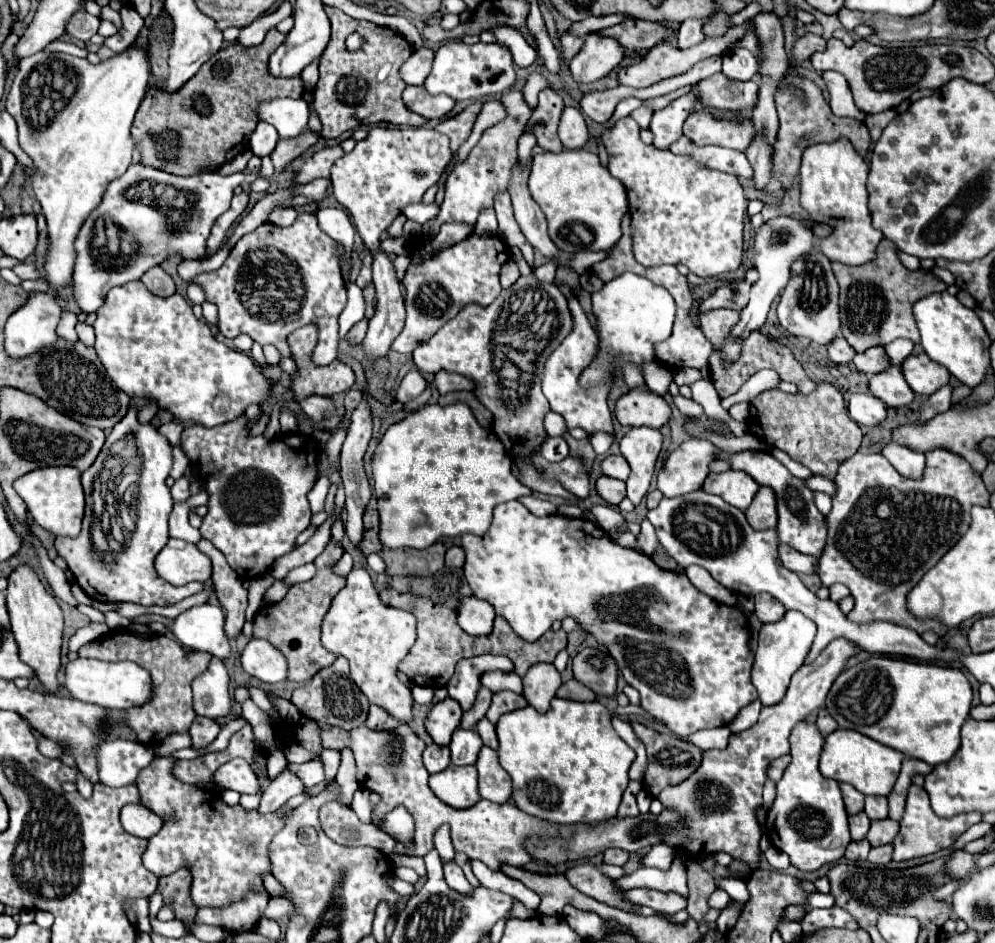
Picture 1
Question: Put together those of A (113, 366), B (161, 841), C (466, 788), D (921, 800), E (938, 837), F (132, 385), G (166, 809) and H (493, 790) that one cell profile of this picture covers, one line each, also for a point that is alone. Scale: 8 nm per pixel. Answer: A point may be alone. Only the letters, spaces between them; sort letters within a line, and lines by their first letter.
A F
B G
C
D E
H

